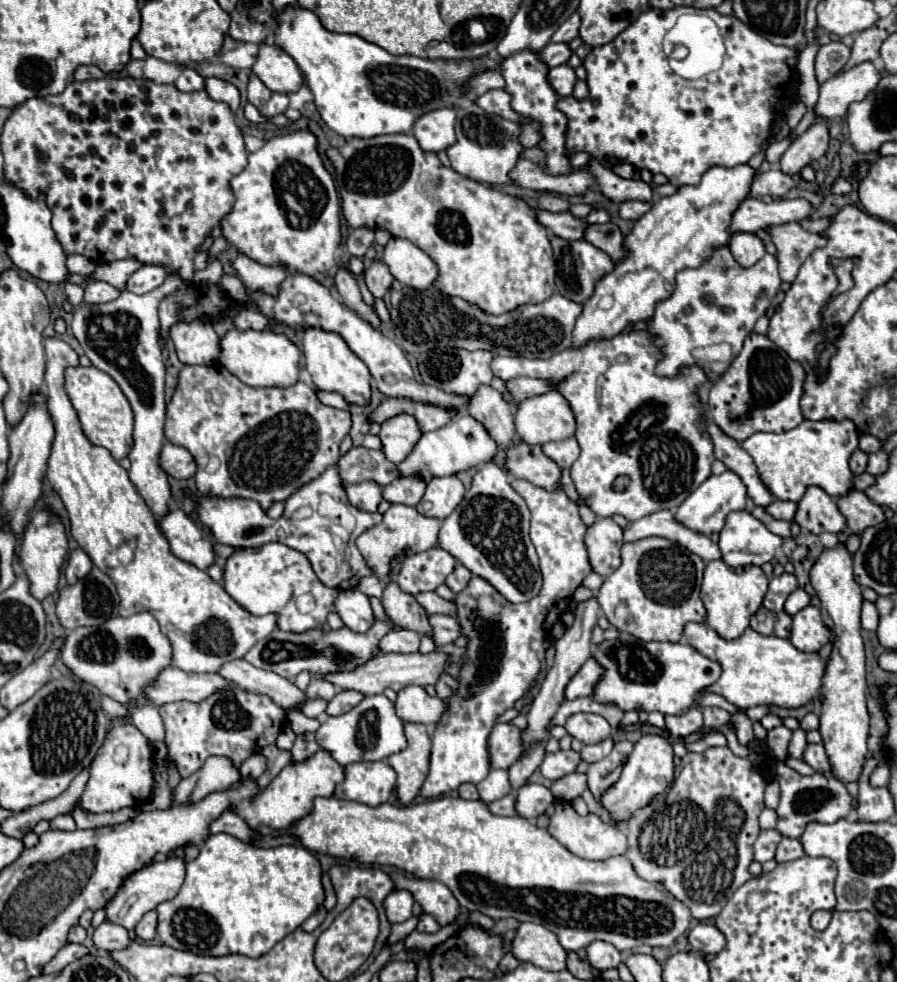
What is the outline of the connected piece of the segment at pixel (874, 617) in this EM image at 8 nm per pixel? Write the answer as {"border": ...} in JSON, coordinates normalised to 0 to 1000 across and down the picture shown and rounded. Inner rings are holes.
{"border":[[[963,612],[960,619],[960,635],[961,638],[977,643],[980,633],[980,625],[975,615],[972,613]],[[971,633],[971,635],[967,635]]]}

